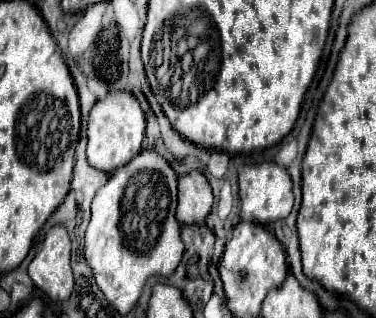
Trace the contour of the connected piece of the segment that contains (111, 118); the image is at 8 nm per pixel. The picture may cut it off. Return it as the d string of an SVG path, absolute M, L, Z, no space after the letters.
M110 91L106 99L98 101L88 119L88 163L96 169L112 173L118 167L130 163L138 151L142 151L146 131L146 119L138 99L128 91Z

